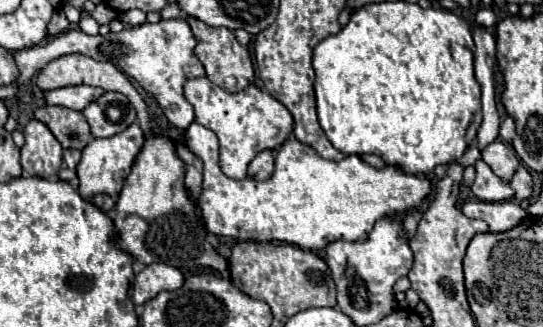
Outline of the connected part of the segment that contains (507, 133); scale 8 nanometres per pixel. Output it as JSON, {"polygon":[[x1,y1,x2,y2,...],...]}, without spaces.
{"polygon":[[504,115,502,117,502,123,500,123,500,137,504,139,504,141,512,141,514,139,514,119,512,117,508,117,508,115]]}

